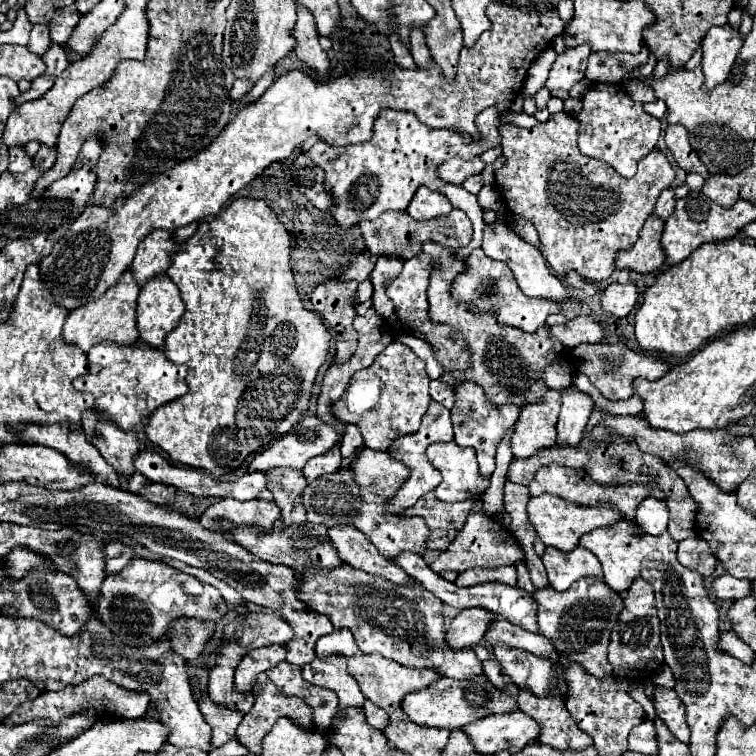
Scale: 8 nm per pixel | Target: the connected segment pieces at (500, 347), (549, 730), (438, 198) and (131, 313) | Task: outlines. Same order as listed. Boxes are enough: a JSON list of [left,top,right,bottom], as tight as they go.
[[422,242,570,408],[516,690,592,750],[408,186,452,220],[62,270,140,352]]

